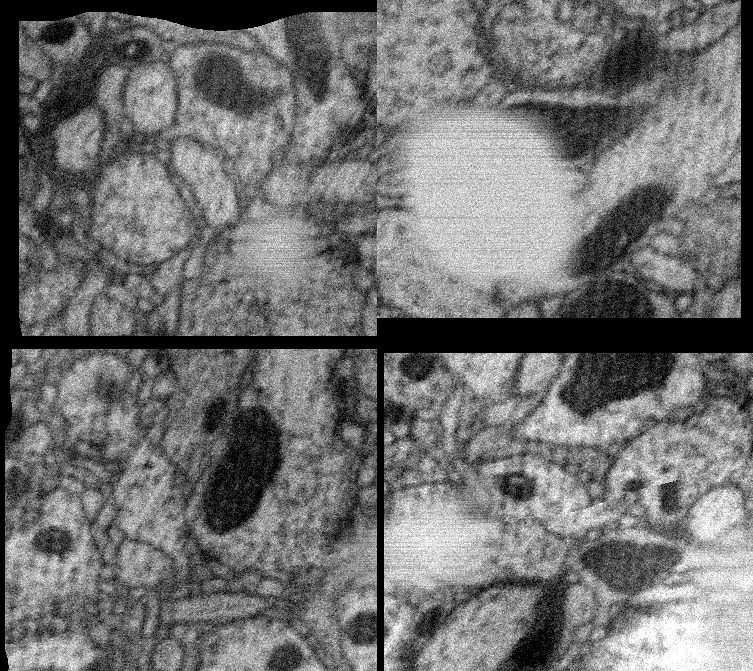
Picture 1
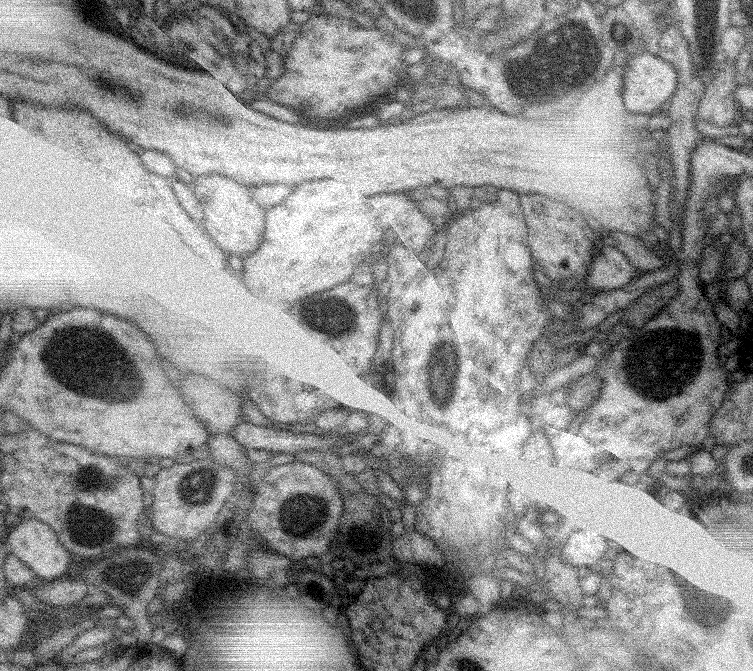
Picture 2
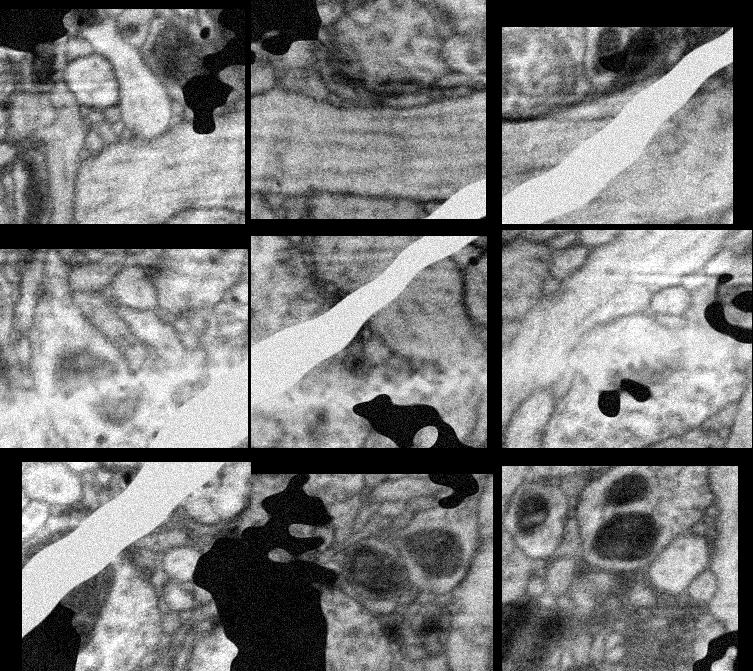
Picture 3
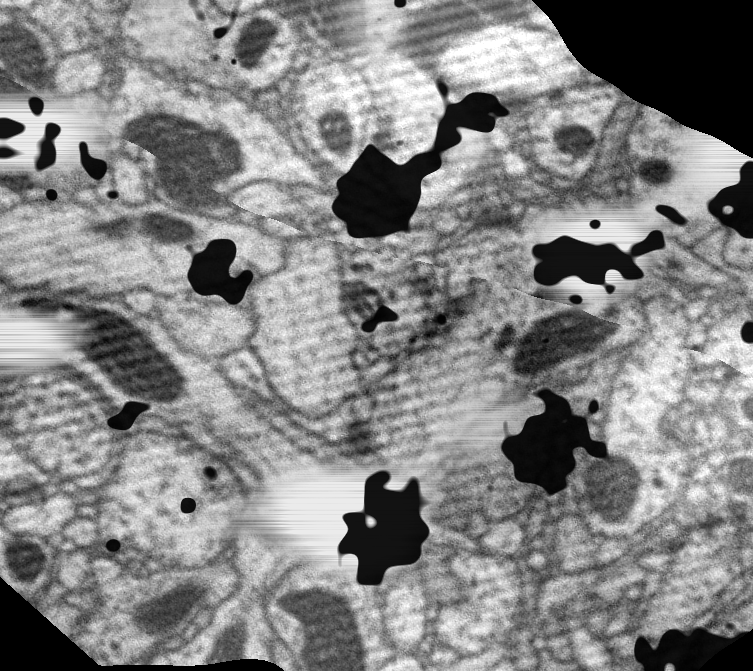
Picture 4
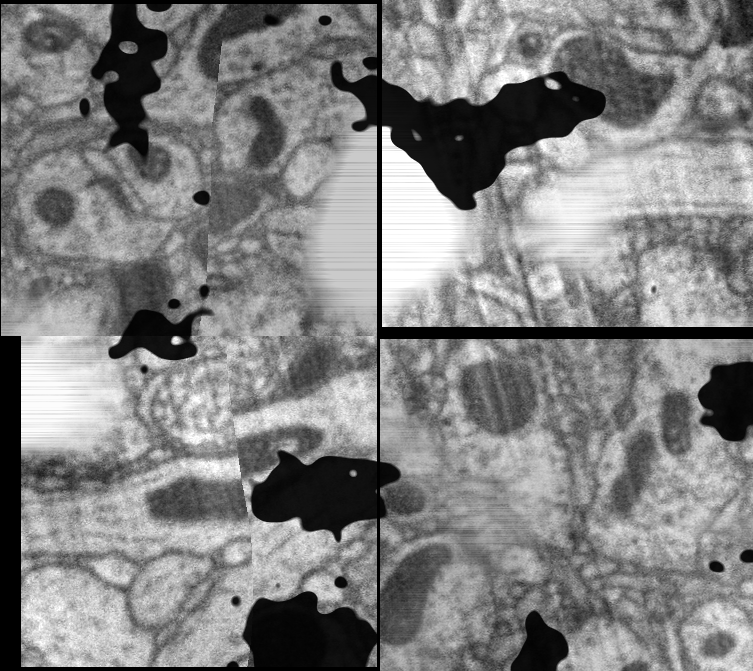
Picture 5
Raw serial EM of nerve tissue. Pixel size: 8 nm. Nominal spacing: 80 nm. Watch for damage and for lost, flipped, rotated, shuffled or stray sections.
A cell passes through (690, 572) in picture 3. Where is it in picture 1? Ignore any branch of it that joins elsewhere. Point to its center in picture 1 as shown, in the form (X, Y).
(719, 510)

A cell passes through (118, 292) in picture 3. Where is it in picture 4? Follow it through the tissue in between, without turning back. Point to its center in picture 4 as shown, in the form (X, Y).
(506, 536)

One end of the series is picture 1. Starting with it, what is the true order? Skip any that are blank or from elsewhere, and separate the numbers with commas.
1, 4, 5, 2, 3

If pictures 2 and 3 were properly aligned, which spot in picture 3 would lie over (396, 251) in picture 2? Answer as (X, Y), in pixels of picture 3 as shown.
(324, 299)

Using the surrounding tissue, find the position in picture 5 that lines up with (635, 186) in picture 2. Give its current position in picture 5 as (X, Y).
(520, 197)

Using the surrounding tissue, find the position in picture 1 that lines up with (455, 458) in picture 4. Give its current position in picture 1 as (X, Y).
(257, 306)

